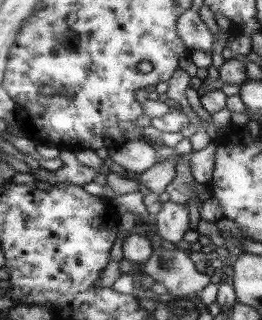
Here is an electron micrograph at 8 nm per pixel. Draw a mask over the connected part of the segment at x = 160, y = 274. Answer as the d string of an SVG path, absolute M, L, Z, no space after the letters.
M174 249L172 252L167 250L160 250L148 257L148 261L144 261L142 265L142 274L150 276L155 283L164 286L166 294L163 299L184 299L194 293L198 293L210 283L210 279L206 274L201 274L196 271L192 261L188 257L189 252L179 251Z

